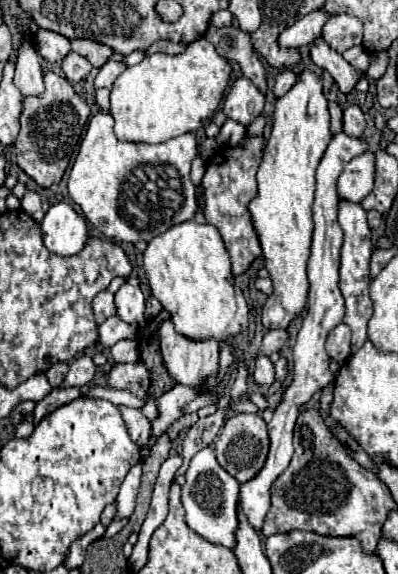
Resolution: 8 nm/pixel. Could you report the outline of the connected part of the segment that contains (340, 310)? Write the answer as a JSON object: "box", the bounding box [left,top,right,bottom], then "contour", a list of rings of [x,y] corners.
{"box":[240,132,368,530],"contour":[[[344,132],[336,134],[332,142],[328,144],[328,150],[324,152],[318,172],[316,172],[316,194],[314,194],[314,236],[312,236],[312,250],[310,250],[310,260],[308,260],[308,280],[310,280],[310,292],[308,292],[308,314],[302,322],[302,328],[296,336],[294,344],[294,358],[292,358],[292,384],[284,390],[284,398],[280,406],[276,408],[272,420],[268,422],[268,434],[270,434],[270,450],[266,458],[266,466],[250,480],[240,486],[240,500],[242,500],[242,510],[248,516],[250,526],[254,530],[262,530],[264,518],[270,510],[270,486],[272,482],[286,470],[290,464],[290,458],[294,454],[292,448],[292,430],[296,424],[296,418],[300,414],[300,408],[312,398],[314,392],[322,390],[330,380],[332,374],[328,370],[328,354],[324,350],[326,334],[338,326],[346,314],[344,298],[338,288],[338,266],[340,266],[340,248],[342,248],[342,230],[338,226],[336,214],[338,214],[338,192],[336,192],[336,182],[338,176],[342,174],[344,166],[360,156],[362,152],[368,150],[368,144],[360,138],[352,138]]]}

